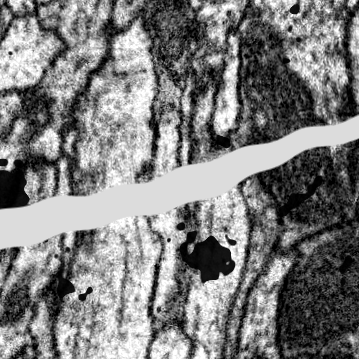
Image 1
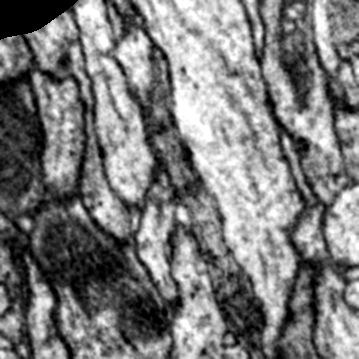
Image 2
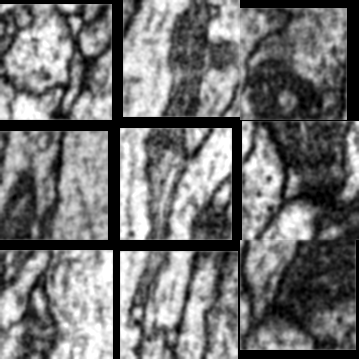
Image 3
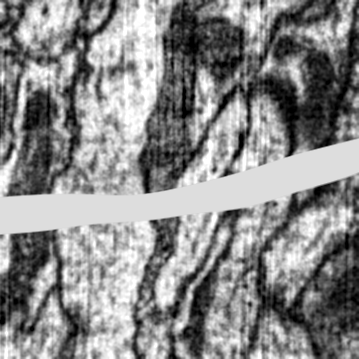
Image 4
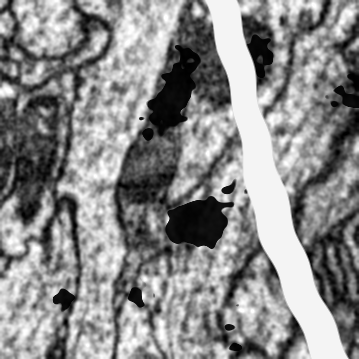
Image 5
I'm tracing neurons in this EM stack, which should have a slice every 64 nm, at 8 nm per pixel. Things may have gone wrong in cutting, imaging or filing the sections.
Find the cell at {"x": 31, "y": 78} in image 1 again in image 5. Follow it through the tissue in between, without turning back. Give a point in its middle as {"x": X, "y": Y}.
{"x": 48, "y": 27}

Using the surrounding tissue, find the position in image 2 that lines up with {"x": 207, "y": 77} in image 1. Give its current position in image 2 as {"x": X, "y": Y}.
{"x": 186, "y": 273}

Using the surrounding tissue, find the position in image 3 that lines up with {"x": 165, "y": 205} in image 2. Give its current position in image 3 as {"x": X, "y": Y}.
{"x": 197, "y": 172}

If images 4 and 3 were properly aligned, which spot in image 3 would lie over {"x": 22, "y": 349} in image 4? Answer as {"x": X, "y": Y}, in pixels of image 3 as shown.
{"x": 10, "y": 340}

